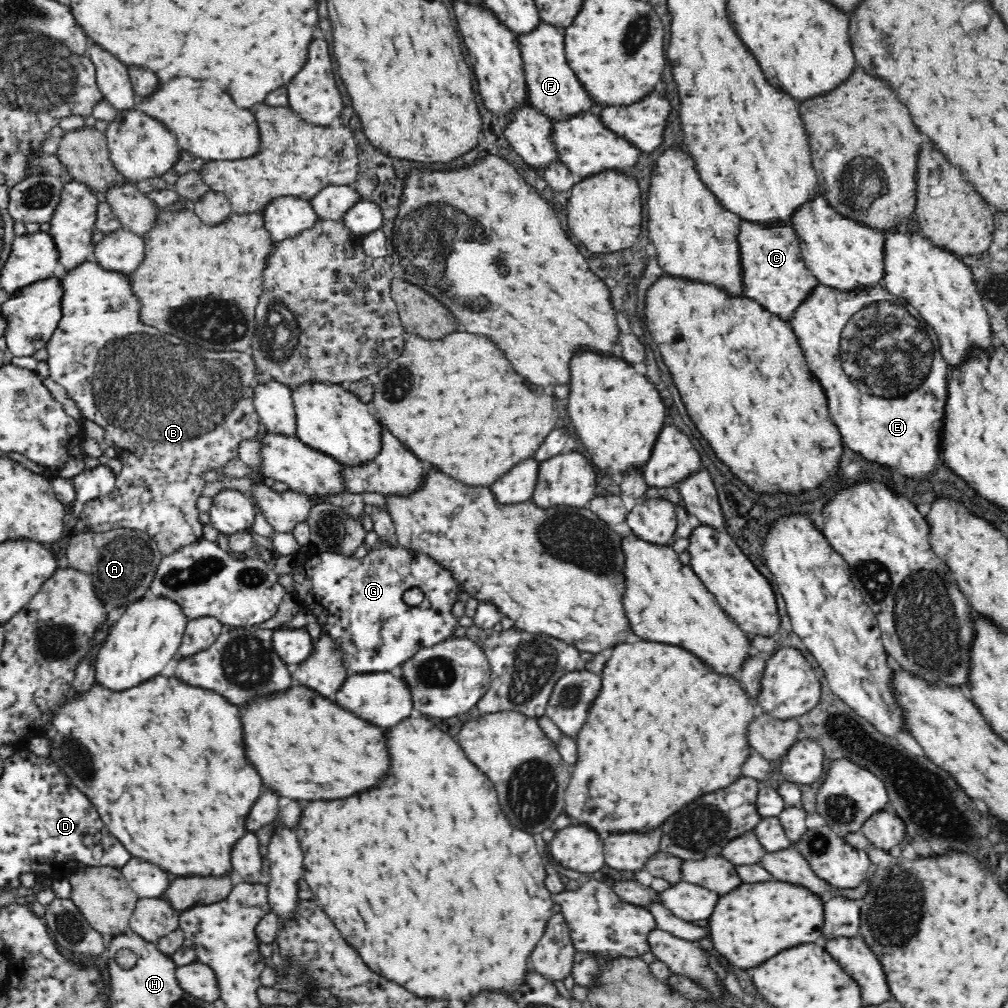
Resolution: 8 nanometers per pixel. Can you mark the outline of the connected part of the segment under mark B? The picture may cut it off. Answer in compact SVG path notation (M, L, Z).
M90 260L90 262L76 267L76 270L66 273L65 280L65 296L62 301L64 315L62 315L61 322L57 326L57 331L53 334L53 338L49 340L47 348L49 354L47 358L49 376L54 379L54 382L66 389L68 398L74 400L74 404L80 410L84 420L91 420L94 424L104 428L106 436L110 438L110 445L114 446L117 452L116 458L122 462L122 470L120 470L120 474L116 475L112 492L109 492L106 496L89 500L83 508L75 528L79 532L85 532L85 527L89 526L92 533L110 532L121 528L141 530L154 539L162 556L173 555L180 551L182 546L188 546L188 544L194 544L204 539L204 530L202 529L204 524L200 520L200 508L198 508L198 500L204 496L205 488L208 484L204 480L204 474L212 472L212 470L219 470L219 473L221 473L222 468L226 468L230 462L240 460L238 448L240 448L240 444L244 440L261 439L266 434L256 405L257 388L261 386L260 382L258 382L260 372L257 362L252 353L238 350L220 350L220 352L216 352L215 350L208 350L195 345L194 348L186 348L186 344L182 344L180 338L168 336L166 332L144 324L140 320L141 297L137 295L129 274L106 269L99 262Z

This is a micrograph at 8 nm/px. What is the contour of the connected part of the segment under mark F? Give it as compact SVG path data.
M539 18L534 28L527 29L517 35L521 52L524 87L526 87L527 102L540 109L549 118L572 116L582 108L592 108L590 100L586 100L586 92L578 78L564 64L564 32L558 30L550 21Z

